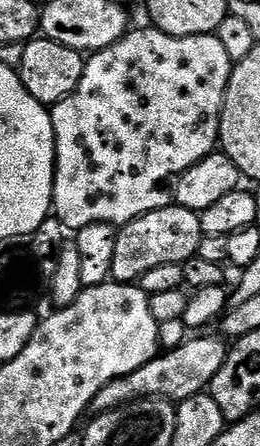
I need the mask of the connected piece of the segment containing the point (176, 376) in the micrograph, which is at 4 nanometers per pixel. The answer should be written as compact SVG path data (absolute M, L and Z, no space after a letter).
M211 334L200 335L203 336L200 340L188 338L181 346L160 351L148 364L141 366L141 370L133 370L133 374L117 378L109 382L109 386L101 386L101 390L97 390L97 398L93 398L91 403L90 415L97 417L118 408L126 408L134 400L144 400L150 396L160 396L178 402L185 398L193 398L199 392L207 392L213 378L217 378L221 366L225 366L229 351L226 339L218 335L207 335Z

